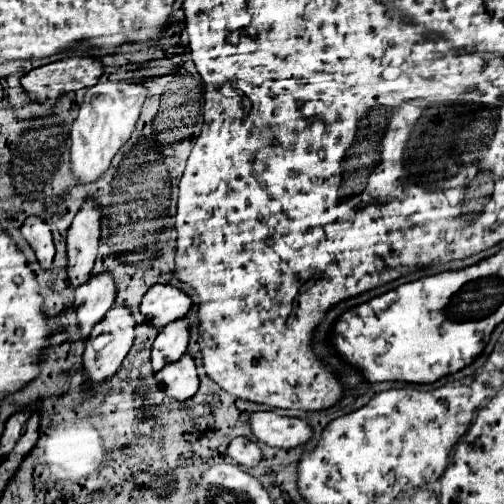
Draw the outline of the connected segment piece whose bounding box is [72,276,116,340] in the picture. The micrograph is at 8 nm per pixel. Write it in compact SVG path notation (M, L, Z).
M110 276L92 278L86 286L76 288L74 312L78 318L78 332L86 336L90 330L104 318L104 314L112 308L116 296L116 286Z

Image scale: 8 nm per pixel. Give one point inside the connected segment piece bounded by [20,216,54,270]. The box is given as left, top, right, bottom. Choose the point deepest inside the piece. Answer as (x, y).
(37, 234)

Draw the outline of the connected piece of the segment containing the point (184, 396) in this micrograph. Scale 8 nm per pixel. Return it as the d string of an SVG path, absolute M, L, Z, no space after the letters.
M182 356L178 362L164 366L160 372L154 374L154 378L162 384L164 394L174 400L188 400L198 390L198 372L194 366L192 356Z

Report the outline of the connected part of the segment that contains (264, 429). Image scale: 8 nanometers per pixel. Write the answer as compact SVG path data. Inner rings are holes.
M272 410L252 412L248 422L258 442L264 442L268 446L286 448L286 450L304 444L312 436L312 428L308 426L308 422L300 418L278 416Z

